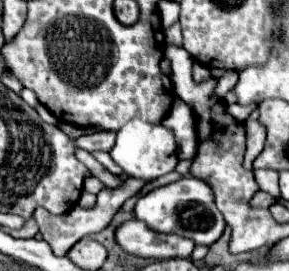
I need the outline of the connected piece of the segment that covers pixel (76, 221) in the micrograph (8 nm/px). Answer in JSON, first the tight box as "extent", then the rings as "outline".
{"extent":[34,177,144,255],"outline":[[[128,177],[126,181],[122,181],[122,187],[118,187],[118,189],[104,187],[104,189],[98,193],[98,201],[96,201],[96,207],[94,207],[94,209],[74,207],[74,209],[70,209],[70,211],[66,211],[66,213],[62,213],[62,215],[52,215],[52,213],[46,211],[44,207],[38,207],[38,209],[34,211],[34,221],[38,223],[40,233],[44,235],[44,241],[52,247],[54,255],[66,255],[76,241],[80,241],[82,237],[92,235],[92,233],[98,233],[100,229],[104,229],[104,227],[110,223],[110,219],[114,217],[114,213],[120,209],[120,205],[122,205],[128,197],[132,197],[136,191],[140,191],[142,185],[144,185],[142,181]]]}

